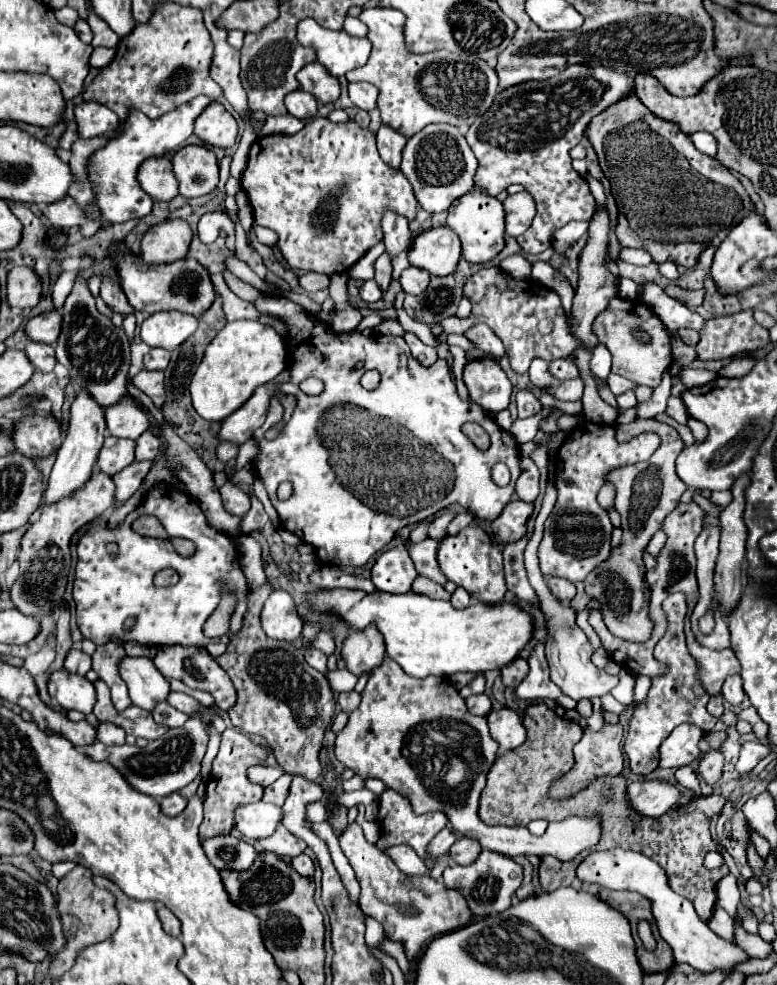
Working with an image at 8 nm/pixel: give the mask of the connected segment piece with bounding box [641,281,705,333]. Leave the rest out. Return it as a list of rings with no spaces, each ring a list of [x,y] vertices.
[[[645,281],[641,285],[641,291],[645,295],[645,303],[651,307],[651,311],[655,315],[661,317],[661,321],[665,323],[669,333],[677,333],[679,329],[685,329],[685,327],[699,331],[699,325],[705,323],[705,319],[699,313],[687,309],[681,301],[665,295],[665,291],[659,285]]]

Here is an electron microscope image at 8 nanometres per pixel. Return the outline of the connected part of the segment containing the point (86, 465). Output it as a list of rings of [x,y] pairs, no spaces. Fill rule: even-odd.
[[[79,389],[77,399],[71,405],[71,423],[69,423],[67,437],[65,437],[61,449],[57,451],[57,461],[53,465],[51,477],[49,477],[49,481],[45,485],[45,491],[43,491],[43,499],[47,503],[57,503],[63,497],[71,497],[79,489],[83,489],[83,485],[91,477],[91,471],[93,471],[93,465],[97,461],[97,453],[99,453],[103,441],[105,441],[105,415],[103,415],[103,409],[83,389]]]

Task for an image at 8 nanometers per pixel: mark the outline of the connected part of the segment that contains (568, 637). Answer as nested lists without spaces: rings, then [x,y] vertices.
[[[547,485],[547,493],[545,493],[545,499],[543,499],[543,507],[537,515],[537,521],[535,521],[535,531],[529,539],[529,545],[525,549],[525,569],[527,569],[527,577],[529,577],[529,583],[531,587],[537,591],[539,599],[541,599],[541,611],[543,611],[543,617],[545,617],[545,627],[547,627],[547,645],[545,645],[545,651],[547,651],[547,661],[549,661],[549,669],[551,669],[551,681],[555,685],[561,687],[561,691],[579,701],[583,697],[601,697],[605,693],[609,693],[615,685],[617,685],[617,677],[597,669],[591,661],[591,655],[593,655],[593,649],[589,645],[589,639],[587,635],[577,627],[575,623],[575,617],[577,617],[577,611],[569,605],[563,605],[561,601],[557,601],[553,597],[553,593],[549,591],[549,587],[545,585],[545,579],[539,571],[539,559],[537,559],[537,547],[541,543],[541,537],[543,537],[543,523],[545,519],[549,517],[553,505],[555,505],[555,499],[557,499],[557,489]]]

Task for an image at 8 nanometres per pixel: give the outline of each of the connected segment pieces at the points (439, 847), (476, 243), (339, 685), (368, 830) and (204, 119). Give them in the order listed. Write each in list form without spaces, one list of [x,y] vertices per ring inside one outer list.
[[[443,829],[443,831],[439,831],[437,837],[431,841],[431,847],[429,847],[431,855],[435,857],[435,855],[443,855],[443,853],[447,853],[449,847],[455,843],[455,839],[457,839],[457,835],[455,835],[451,829]]]
[[[475,187],[473,191],[469,191],[467,195],[459,197],[459,201],[453,201],[451,209],[449,209],[449,217],[447,217],[447,227],[453,229],[457,233],[457,237],[461,239],[463,245],[463,259],[469,263],[477,263],[483,265],[491,259],[495,259],[501,249],[505,247],[505,211],[503,211],[503,203],[495,197],[489,197],[487,193],[479,191],[479,187]]]
[[[335,669],[335,671],[329,671],[327,675],[327,681],[329,681],[329,687],[337,693],[341,691],[351,691],[357,683],[357,677],[353,673],[349,673],[347,669]]]
[[[358,804],[358,816],[356,823],[361,826],[366,840],[371,844],[376,844],[379,839],[379,827],[375,823],[368,823],[365,819],[365,806],[363,804]]]
[[[211,103],[195,119],[193,131],[203,143],[213,147],[227,149],[237,141],[237,121],[221,103]]]

